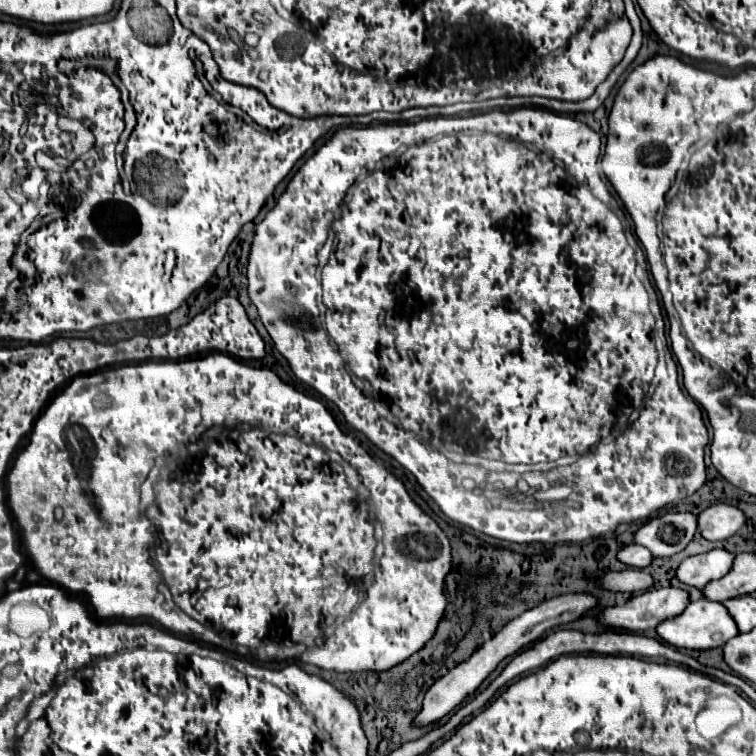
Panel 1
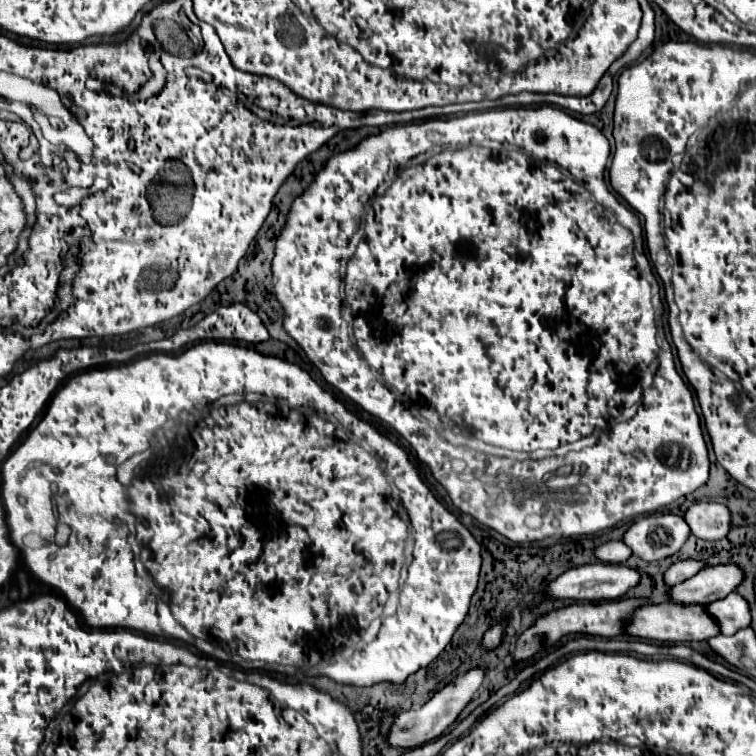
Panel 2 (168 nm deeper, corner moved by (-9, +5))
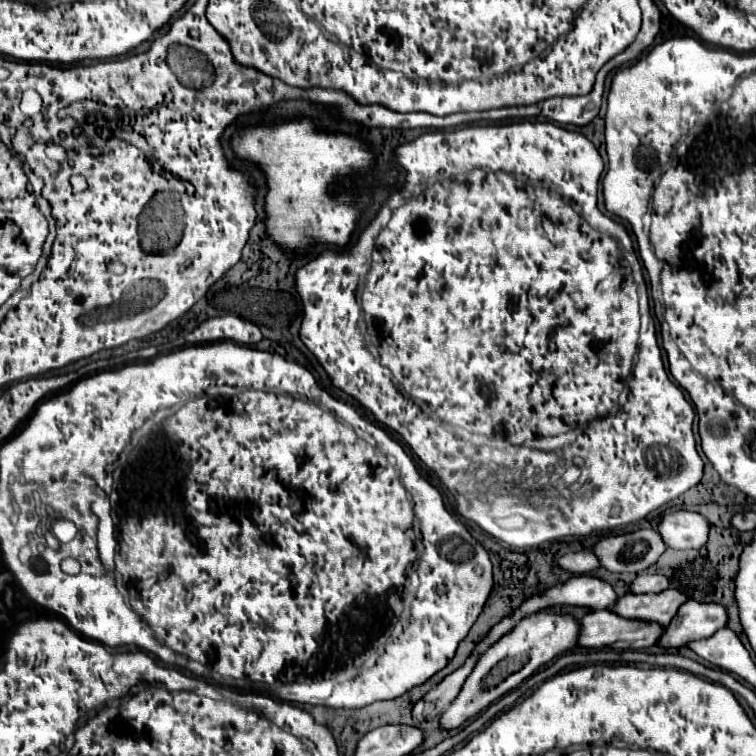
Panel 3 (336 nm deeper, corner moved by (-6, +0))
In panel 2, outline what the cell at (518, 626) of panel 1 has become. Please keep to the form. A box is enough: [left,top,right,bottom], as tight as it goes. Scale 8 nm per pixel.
[389,665,485,749]

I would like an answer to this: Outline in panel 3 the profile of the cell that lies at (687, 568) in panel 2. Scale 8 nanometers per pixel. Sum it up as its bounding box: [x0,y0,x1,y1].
[630,574,668,594]

